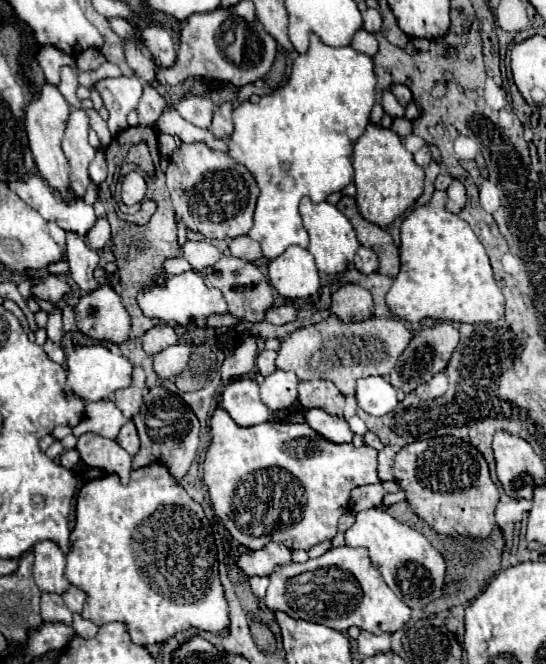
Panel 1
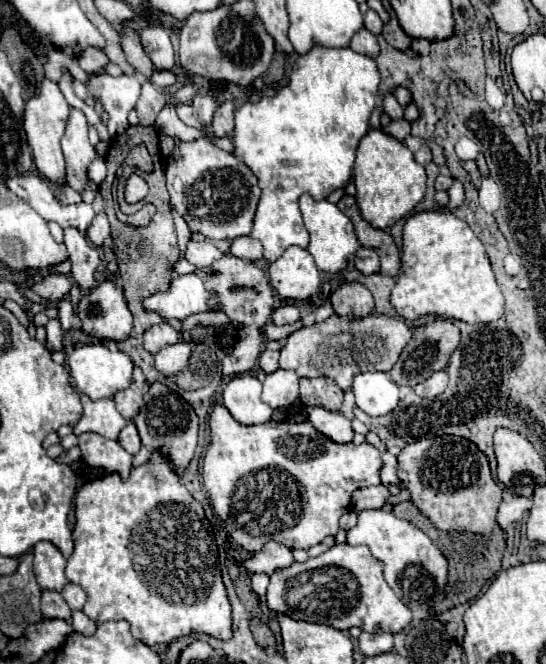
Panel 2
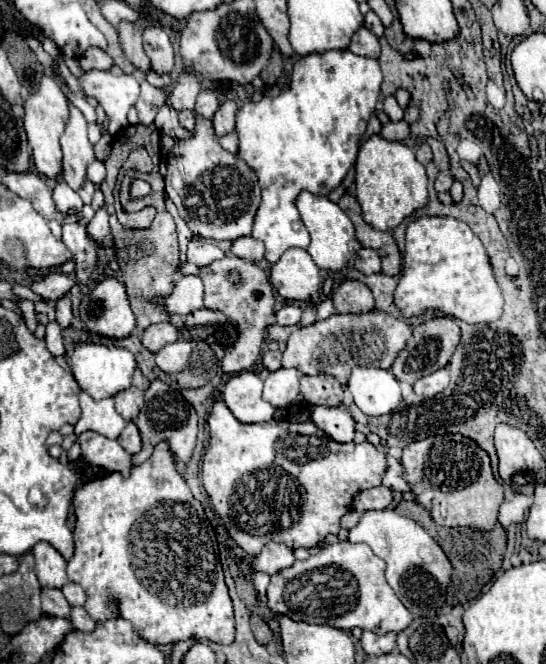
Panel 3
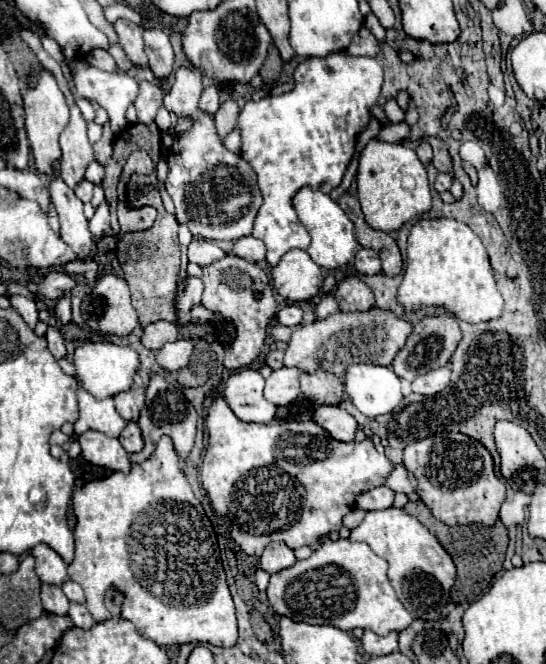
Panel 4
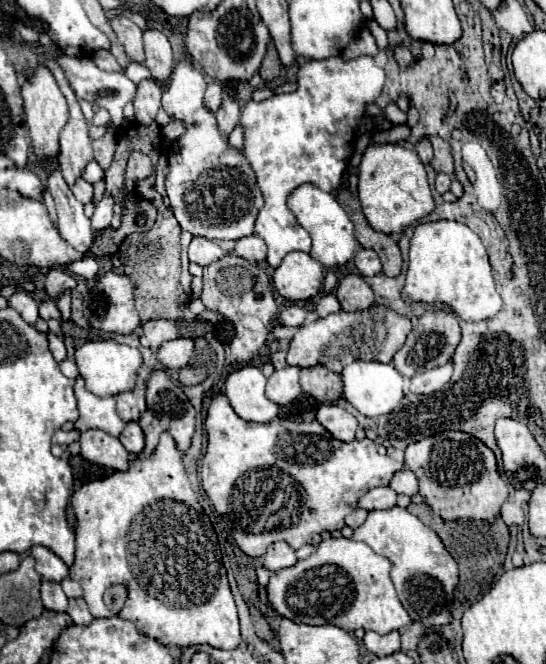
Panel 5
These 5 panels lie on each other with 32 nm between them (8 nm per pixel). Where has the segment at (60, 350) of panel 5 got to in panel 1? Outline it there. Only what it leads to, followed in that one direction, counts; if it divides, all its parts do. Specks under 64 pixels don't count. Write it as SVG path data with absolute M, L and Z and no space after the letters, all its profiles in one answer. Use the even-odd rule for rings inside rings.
M54 308L54 312L48 316L48 326L46 326L46 332L48 332L48 338L54 340L54 342L60 342L62 340L62 308Z

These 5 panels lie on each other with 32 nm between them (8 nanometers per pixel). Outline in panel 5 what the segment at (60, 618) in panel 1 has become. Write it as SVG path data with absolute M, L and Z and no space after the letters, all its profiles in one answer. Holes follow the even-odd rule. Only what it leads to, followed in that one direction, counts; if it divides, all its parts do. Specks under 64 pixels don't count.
M42 582L42 602L44 602L44 608L52 612L66 612L68 608L68 598L62 586L52 582Z

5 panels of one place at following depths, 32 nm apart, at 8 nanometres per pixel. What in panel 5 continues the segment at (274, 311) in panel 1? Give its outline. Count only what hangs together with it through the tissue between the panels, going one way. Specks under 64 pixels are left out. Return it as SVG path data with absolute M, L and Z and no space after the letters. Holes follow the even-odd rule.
M288 306L280 312L280 324L282 326L302 326L306 316L306 310L300 306Z

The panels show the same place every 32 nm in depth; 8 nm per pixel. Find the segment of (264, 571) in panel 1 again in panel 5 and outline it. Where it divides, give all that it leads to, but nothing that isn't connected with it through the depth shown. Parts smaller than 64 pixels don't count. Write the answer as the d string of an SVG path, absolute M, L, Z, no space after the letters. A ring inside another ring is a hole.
M274 542L274 544L268 546L262 564L264 564L264 568L268 568L268 570L272 570L272 572L278 572L278 570L282 570L282 568L294 566L296 560L298 560L298 558L296 558L294 550L292 550L288 544L284 544L284 542Z

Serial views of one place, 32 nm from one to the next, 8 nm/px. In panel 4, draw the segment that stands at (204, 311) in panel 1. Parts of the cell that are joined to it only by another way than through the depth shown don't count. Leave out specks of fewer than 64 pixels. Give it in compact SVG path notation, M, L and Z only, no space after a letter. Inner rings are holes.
M188 276L186 280L178 282L178 292L172 300L176 312L190 312L194 306L202 304L202 280L196 276Z

